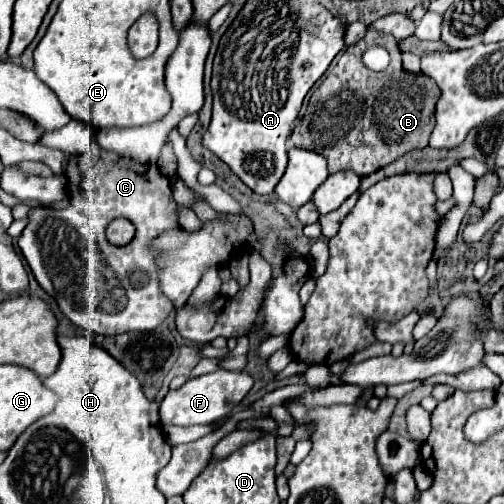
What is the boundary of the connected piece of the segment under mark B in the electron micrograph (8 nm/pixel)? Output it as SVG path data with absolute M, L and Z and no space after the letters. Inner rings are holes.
M369 30L363 40L345 50L337 66L313 92L307 114L291 134L291 144L327 156L331 172L351 168L359 176L369 176L399 156L429 144L437 100L439 88L435 80L403 70L397 40L389 34ZM371 46L383 46L391 54L387 70L371 72L363 66L361 56Z

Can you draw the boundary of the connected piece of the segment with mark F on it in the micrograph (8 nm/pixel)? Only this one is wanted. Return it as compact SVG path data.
M211 372L187 380L179 390L169 392L159 408L163 424L175 426L193 426L193 424L211 424L225 414L229 414L251 390L253 378L247 372Z

